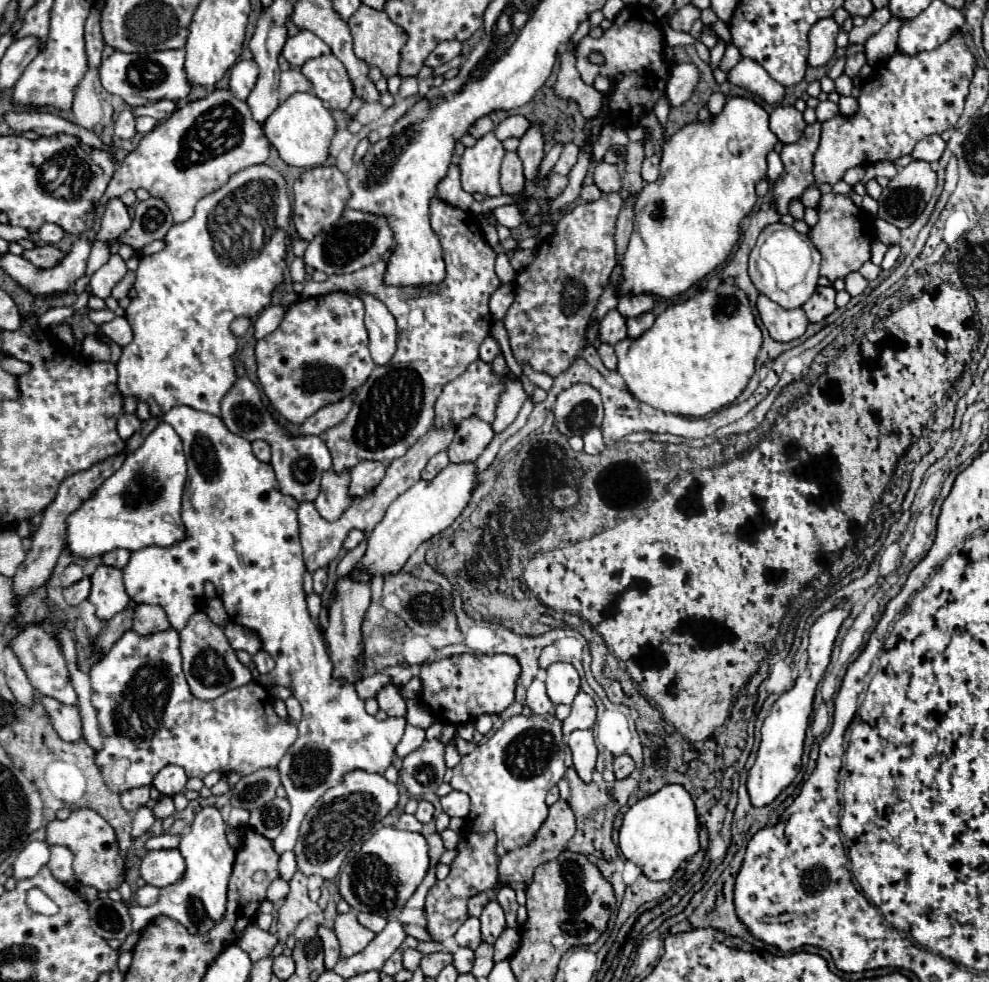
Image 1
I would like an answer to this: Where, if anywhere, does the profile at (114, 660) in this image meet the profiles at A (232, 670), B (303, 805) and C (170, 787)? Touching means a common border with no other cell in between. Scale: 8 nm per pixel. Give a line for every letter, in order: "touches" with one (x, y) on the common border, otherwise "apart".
A: touches (189, 685)
B: touches (291, 745)
C: touches (167, 765)

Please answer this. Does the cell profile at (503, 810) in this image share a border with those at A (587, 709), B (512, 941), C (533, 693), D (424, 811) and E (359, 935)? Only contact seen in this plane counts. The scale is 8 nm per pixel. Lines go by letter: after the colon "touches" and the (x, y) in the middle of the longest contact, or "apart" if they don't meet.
A: touches (561, 731)
B: apart
C: touches (541, 714)
D: apart
E: apart

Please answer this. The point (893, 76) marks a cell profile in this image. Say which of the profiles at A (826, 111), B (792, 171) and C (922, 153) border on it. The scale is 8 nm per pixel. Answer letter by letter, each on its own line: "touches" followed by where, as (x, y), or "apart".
A: touches (830, 117)
B: touches (814, 154)
C: touches (922, 139)

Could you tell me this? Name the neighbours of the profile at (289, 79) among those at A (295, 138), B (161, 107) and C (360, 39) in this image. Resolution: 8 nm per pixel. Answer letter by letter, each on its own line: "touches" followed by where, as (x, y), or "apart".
A: touches (295, 93)
B: apart
C: apart

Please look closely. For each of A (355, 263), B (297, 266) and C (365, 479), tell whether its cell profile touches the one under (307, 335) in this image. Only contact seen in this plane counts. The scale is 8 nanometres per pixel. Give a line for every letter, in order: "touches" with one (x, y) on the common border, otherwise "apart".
A: apart
B: apart
C: apart

